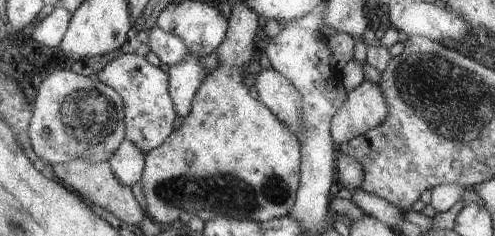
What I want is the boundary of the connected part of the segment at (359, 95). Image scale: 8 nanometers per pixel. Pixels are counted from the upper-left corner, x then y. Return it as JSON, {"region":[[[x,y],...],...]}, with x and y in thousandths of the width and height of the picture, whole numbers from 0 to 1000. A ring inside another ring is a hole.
{"region":[[[733,339],[703,390],[701,428],[671,504],[669,551],[681,614],[768,534],[788,483],[788,445],[768,352]]]}

